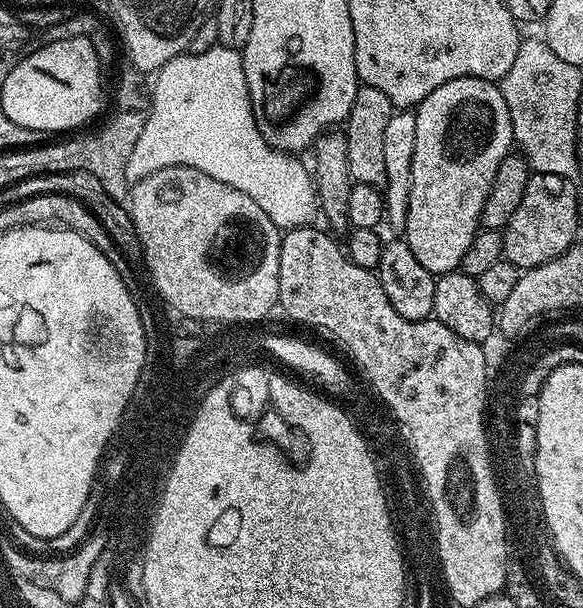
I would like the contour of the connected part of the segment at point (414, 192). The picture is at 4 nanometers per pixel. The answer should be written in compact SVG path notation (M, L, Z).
M474 76L455 78L451 82L439 86L434 92L427 94L427 98L423 98L420 104L416 105L415 113L415 152L411 159L410 202L407 206L403 239L409 245L411 254L415 254L415 258L419 258L419 262L423 262L423 266L428 272L434 274L456 272L460 269L463 254L467 254L467 246L471 246L471 242L477 237L481 224L481 212L485 209L485 199L489 196L495 174L499 170L503 158L510 155L511 149L514 147L511 114L508 113L507 104L504 102L500 87L494 81L480 80Z

